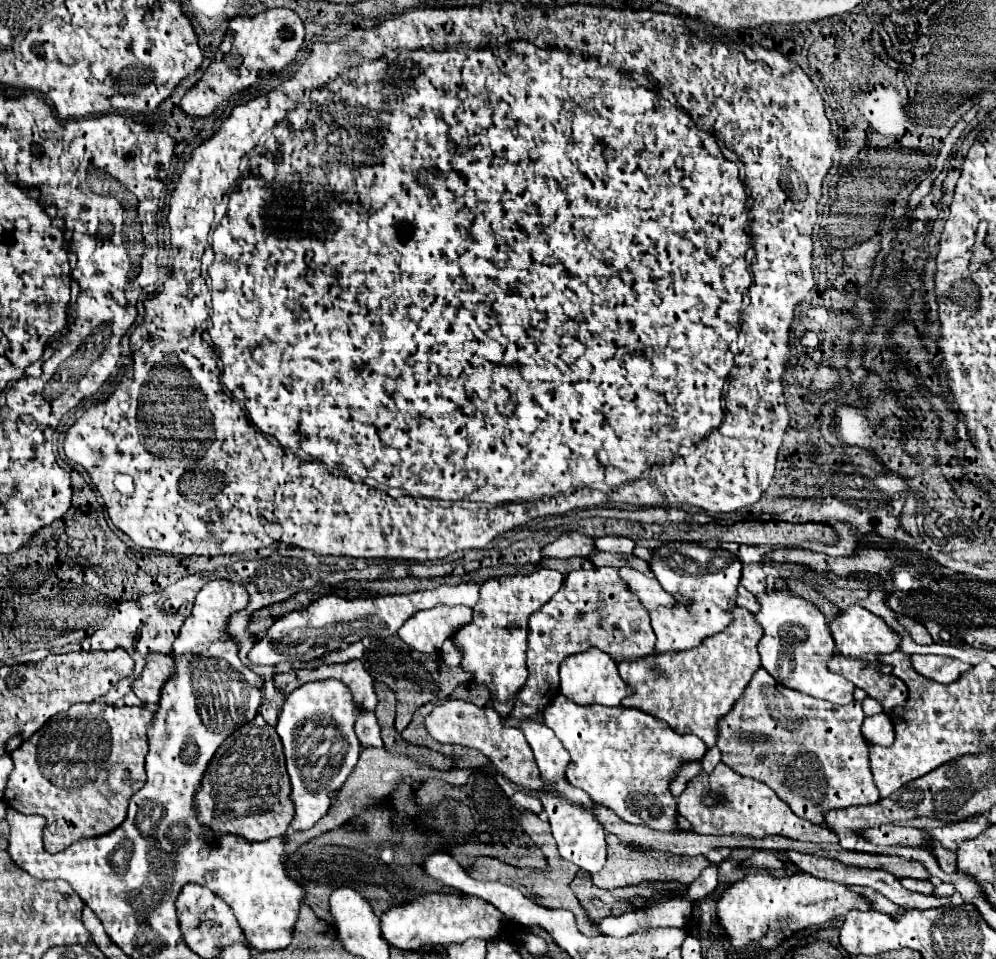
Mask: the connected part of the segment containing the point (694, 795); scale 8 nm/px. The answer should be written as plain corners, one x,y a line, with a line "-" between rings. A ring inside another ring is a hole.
718,763
714,773
710,775
702,773
700,777
694,777
688,783
686,791
678,797
678,813
684,815
692,823
694,831
702,835
746,835
746,837
782,835
782,837
790,837
798,841
810,841
810,843
838,843
838,837
832,829
812,825
806,819
800,819
764,783
756,779
740,777
724,763
-
706,791
720,793
722,801
718,801
714,807
706,807
700,801

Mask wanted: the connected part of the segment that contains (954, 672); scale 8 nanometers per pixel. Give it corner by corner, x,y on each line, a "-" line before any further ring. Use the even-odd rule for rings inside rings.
912,655
912,665
924,677
938,683
954,683
966,669
970,669
970,663
944,655

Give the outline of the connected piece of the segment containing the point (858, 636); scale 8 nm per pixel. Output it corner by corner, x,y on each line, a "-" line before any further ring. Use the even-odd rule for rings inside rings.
854,603
854,605
848,605
846,609
840,611
840,615
836,619
830,621
830,629
832,629
832,635
834,635
834,641
836,641
836,647
842,655
850,655
850,657
858,657
858,659
866,659
866,661
872,661
876,664
879,671
882,671
884,675
892,674
892,667
890,665
884,665
878,660
878,653
890,653
890,651
896,651
900,641
902,641
902,635
892,631
884,619
880,619
878,615
870,613
868,609
864,609
862,605

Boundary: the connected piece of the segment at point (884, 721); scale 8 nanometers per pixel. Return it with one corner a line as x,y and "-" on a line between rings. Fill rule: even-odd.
886,713
872,715
872,717
864,719
862,735
870,745
890,747
894,743
894,725

